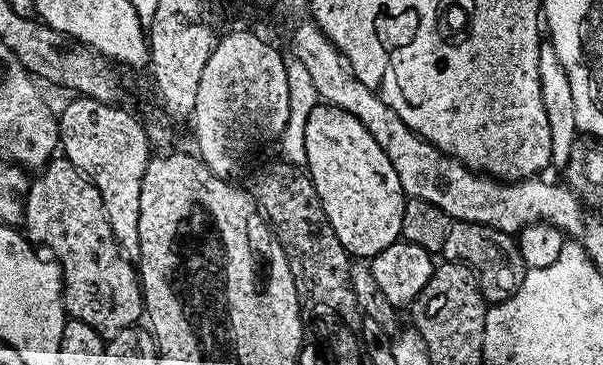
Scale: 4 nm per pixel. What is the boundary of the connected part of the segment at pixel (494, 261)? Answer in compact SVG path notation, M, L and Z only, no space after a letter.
M452 222L449 233L445 236L441 255L447 261L466 263L475 272L481 293L491 305L503 303L513 297L529 270L528 264L521 257L515 235L507 235L504 231L480 223Z

